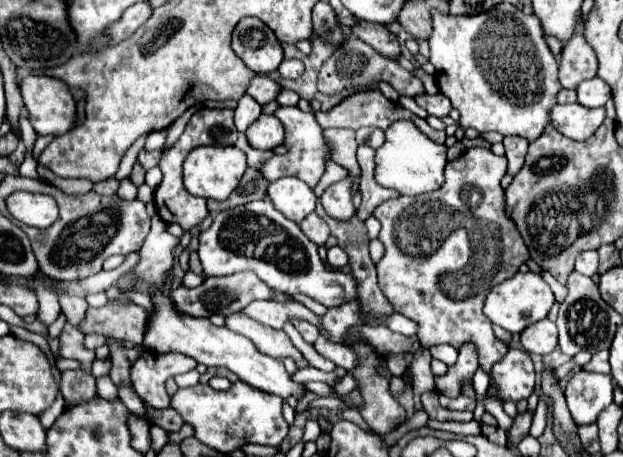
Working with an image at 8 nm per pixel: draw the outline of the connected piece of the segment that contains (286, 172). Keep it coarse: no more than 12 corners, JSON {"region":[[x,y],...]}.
{"region":[[279,106],[285,156],[259,168],[273,182],[301,176],[315,188],[329,148],[313,112]]}

